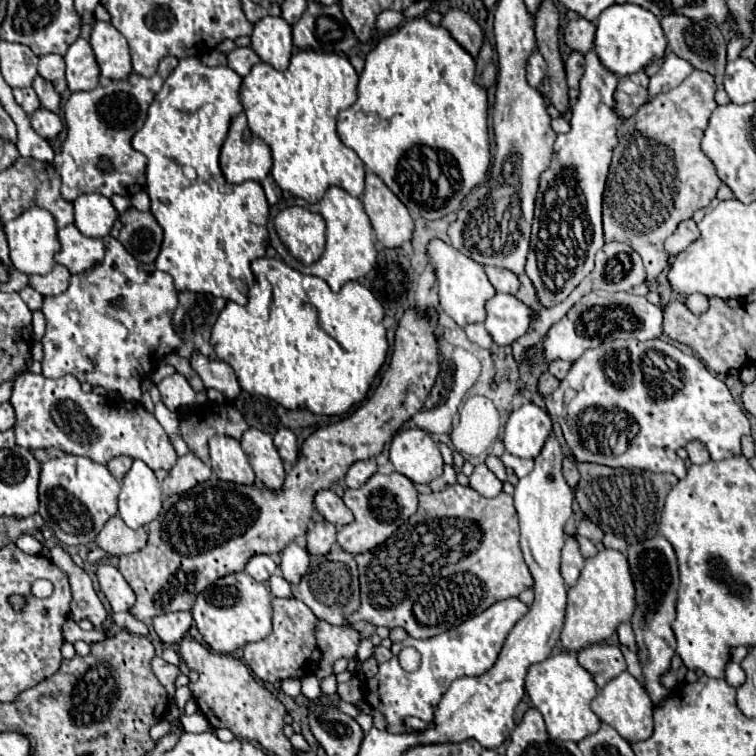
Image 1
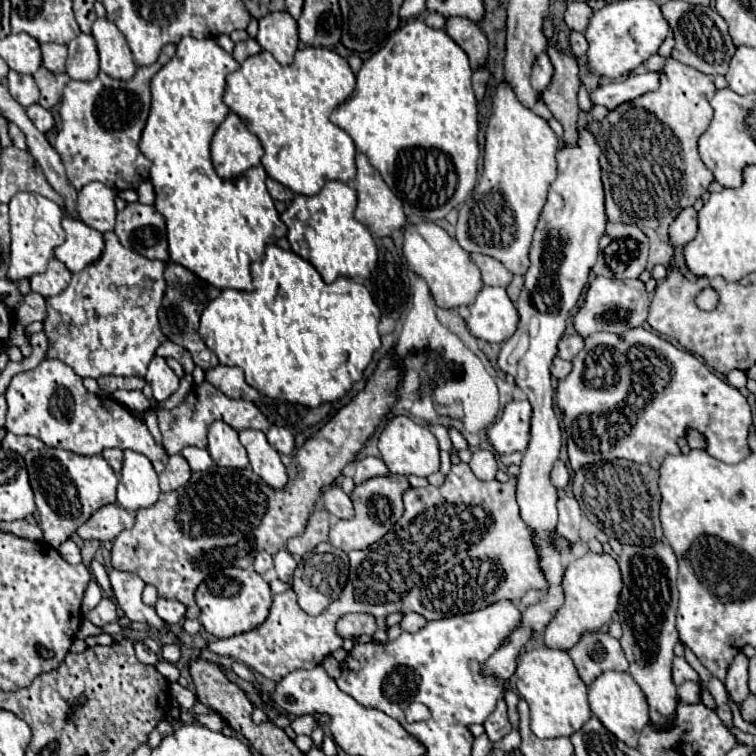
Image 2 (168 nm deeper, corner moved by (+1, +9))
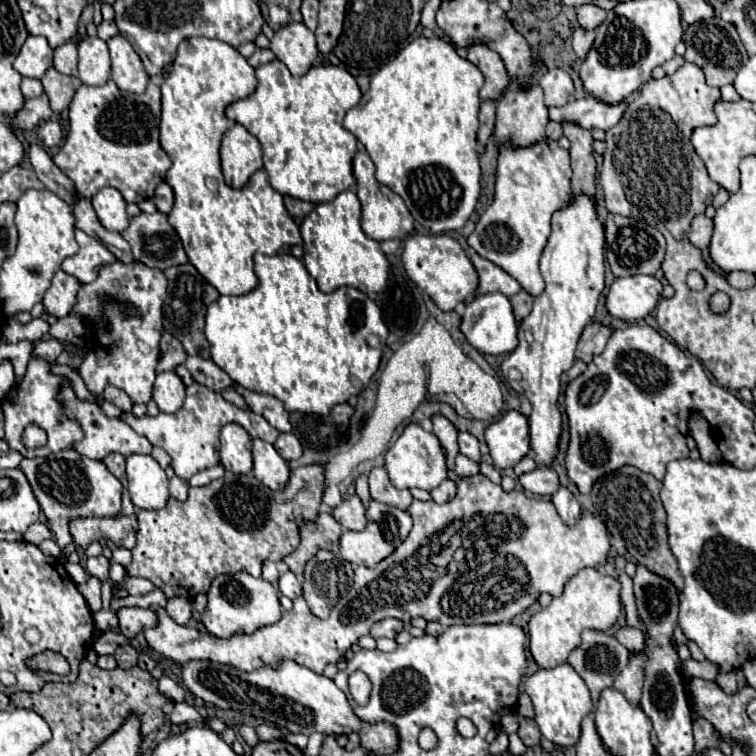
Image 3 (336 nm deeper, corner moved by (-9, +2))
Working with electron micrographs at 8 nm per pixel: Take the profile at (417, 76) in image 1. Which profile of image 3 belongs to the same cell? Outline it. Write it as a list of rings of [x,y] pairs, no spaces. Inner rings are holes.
[[[418,37],[408,43],[372,79],[360,103],[344,117],[344,127],[356,135],[376,165],[376,179],[398,193],[414,221],[428,233],[460,231],[470,219],[480,197],[480,157],[478,157],[478,91],[484,83],[482,71],[460,57],[452,43],[438,37]]]

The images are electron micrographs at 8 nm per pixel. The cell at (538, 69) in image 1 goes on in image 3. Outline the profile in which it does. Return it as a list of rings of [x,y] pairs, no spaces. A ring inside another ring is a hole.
[[[548,69],[544,75],[538,77],[540,87],[544,89],[544,103],[548,107],[562,107],[568,103],[570,95],[574,93],[574,83],[564,69]]]

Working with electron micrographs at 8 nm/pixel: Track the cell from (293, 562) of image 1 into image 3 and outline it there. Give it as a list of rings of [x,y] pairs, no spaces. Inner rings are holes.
[[[286,571],[284,575],[280,575],[278,589],[280,589],[282,595],[286,595],[286,597],[290,597],[290,599],[302,595],[302,583],[298,581],[298,577],[296,577],[292,571]]]

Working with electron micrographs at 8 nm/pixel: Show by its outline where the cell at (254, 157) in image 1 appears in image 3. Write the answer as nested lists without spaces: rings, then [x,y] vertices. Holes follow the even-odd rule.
[[[234,125],[224,133],[220,157],[224,179],[234,189],[244,187],[248,179],[264,167],[262,147],[258,139],[252,133],[248,133],[242,125]]]

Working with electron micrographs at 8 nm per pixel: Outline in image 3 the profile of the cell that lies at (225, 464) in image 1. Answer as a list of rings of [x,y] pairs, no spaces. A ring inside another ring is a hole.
[[[228,423],[220,431],[220,463],[230,473],[252,471],[252,439],[244,427]]]

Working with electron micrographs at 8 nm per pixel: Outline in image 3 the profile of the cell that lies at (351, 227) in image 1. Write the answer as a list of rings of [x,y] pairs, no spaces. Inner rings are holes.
[[[342,191],[328,203],[318,203],[304,217],[300,233],[304,239],[304,265],[324,293],[332,293],[342,285],[356,287],[368,295],[382,291],[388,279],[390,263],[380,249],[380,243],[366,237],[360,227],[360,199],[354,191]]]

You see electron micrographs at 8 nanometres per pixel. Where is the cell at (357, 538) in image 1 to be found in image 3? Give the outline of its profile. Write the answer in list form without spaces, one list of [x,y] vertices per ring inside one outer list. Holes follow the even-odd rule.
[[[370,501],[366,507],[366,515],[368,515],[368,525],[364,531],[354,533],[354,531],[346,531],[340,537],[340,555],[350,561],[352,565],[366,565],[366,567],[374,567],[378,565],[382,559],[386,559],[408,535],[410,527],[412,527],[412,517],[408,511],[402,511],[398,507],[390,507],[386,503],[378,503],[378,501]]]

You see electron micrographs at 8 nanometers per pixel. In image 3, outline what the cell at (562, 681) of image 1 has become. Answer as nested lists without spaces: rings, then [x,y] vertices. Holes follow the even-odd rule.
[[[562,663],[554,669],[538,669],[532,677],[526,679],[524,691],[530,695],[534,705],[534,721],[540,727],[542,737],[552,741],[558,747],[570,747],[578,743],[578,735],[582,731],[582,719],[594,711],[594,703],[590,699],[590,693],[586,691],[584,679],[570,667],[568,663]]]

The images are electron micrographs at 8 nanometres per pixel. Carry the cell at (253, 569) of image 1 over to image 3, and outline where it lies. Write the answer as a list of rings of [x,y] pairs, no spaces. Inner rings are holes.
[[[266,561],[266,563],[262,565],[262,577],[264,577],[266,581],[270,581],[272,585],[276,585],[276,583],[278,583],[280,571],[276,569],[276,563],[274,563],[274,561]]]

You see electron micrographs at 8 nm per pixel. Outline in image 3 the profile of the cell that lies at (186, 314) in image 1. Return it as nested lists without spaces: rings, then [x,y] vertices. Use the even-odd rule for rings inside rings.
[[[190,263],[168,267],[164,273],[168,277],[168,297],[162,309],[164,331],[174,335],[184,345],[188,355],[202,355],[204,359],[210,359],[210,351],[208,351],[210,347],[204,337],[204,317],[206,317],[206,307],[214,303],[214,299],[218,299],[220,293]]]

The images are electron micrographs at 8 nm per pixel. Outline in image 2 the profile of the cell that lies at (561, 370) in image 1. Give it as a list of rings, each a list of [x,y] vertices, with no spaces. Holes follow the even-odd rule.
[[[570,334],[558,344],[558,356],[562,360],[572,360],[584,348],[584,338],[580,334]]]

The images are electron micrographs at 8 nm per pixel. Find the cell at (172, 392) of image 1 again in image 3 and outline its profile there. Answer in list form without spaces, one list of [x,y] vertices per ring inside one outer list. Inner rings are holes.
[[[176,371],[158,373],[152,397],[158,403],[158,409],[162,413],[176,413],[184,403],[186,387],[184,387],[182,379],[176,375]]]

